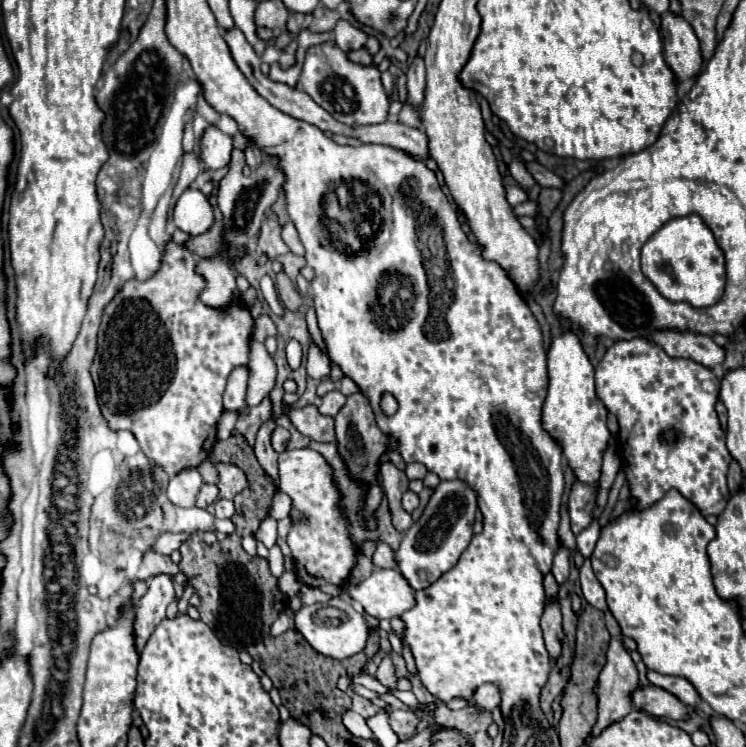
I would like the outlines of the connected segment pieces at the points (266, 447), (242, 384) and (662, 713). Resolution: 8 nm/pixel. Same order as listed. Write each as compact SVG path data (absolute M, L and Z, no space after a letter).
M268 420L266 424L262 424L262 428L258 430L258 436L256 436L254 454L256 454L258 462L260 462L260 466L264 468L264 472L272 478L274 486L278 488L278 484L280 484L278 482L278 470L276 470L276 458L278 458L278 454L274 452L272 444L270 444L270 434L272 434L274 428L276 428L274 420Z
M234 368L228 376L228 386L224 392L224 410L234 412L242 416L248 408L246 404L246 380L248 380L248 370L246 368Z
M638 686L632 692L632 704L636 710L648 712L658 718L672 718L672 720L682 720L688 718L686 706L672 696L670 692L658 688L658 686Z

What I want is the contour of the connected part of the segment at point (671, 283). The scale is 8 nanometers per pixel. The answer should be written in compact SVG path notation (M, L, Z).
M698 214L672 218L642 246L642 272L670 302L688 302L694 308L714 306L724 296L726 262L712 230Z

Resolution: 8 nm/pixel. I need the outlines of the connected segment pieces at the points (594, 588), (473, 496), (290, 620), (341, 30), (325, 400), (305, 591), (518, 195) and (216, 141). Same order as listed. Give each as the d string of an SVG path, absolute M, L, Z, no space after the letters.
M584 560L584 564L582 564L579 570L579 578L580 584L582 584L582 594L584 594L584 598L586 598L586 602L590 604L590 606L594 606L594 608L598 608L598 610L608 610L608 606L606 606L606 592L604 592L604 588L600 586L600 582L596 580L596 576L594 576L594 572L591 565L591 560Z
M442 480L430 496L418 522L404 532L400 548L396 550L396 564L400 574L414 590L424 590L436 582L444 572L456 566L460 554L468 548L472 538L474 514L478 510L478 494L464 480Z
M287 606L282 612L280 612L278 618L270 628L271 637L276 637L288 629L294 628L294 613Z
M340 20L334 28L334 42L340 46L340 50L352 52L352 50L360 50L366 44L366 34L354 28L352 24Z
M332 390L320 398L318 410L324 416L336 416L338 410L344 406L344 402L346 402L346 396L342 396L338 390Z
M302 584L300 598L302 598L302 604L316 604L316 602L326 602L330 596L326 596L324 592L320 592L318 588L312 588L312 586Z
M506 184L506 200L510 206L516 206L516 204L522 204L528 200L526 192L520 188L520 186L512 186L512 184Z
M216 126L206 128L204 138L202 138L202 162L208 168L224 168L230 164L230 154L232 154L232 138L218 130Z

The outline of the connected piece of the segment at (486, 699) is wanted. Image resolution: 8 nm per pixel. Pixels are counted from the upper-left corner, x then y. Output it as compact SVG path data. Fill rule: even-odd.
M484 684L480 688L476 688L476 692L472 694L472 698L468 700L468 706L474 710L486 710L492 712L496 706L500 704L500 692L494 684Z

